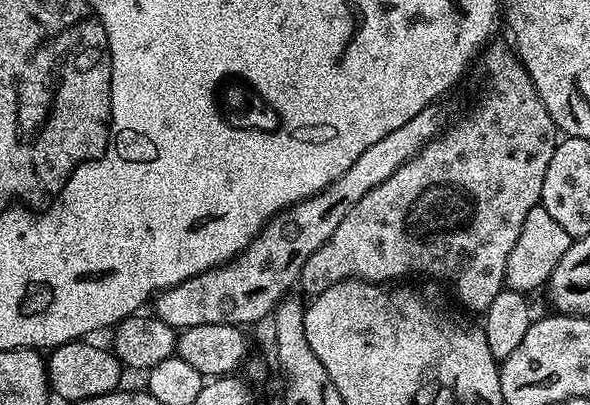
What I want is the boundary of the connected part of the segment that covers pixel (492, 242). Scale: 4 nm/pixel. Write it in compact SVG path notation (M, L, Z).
M489 44L478 58L478 69L480 65L481 71L484 72L484 90L480 93L480 102L461 121L453 120L440 136L435 137L430 143L426 143L426 147L422 147L422 151L418 151L418 155L414 155L412 159L402 163L402 167L398 167L398 171L394 171L394 175L390 175L390 179L386 179L386 183L378 183L378 187L374 187L374 191L366 191L366 195L362 195L362 199L358 199L358 203L354 203L354 207L348 212L346 219L342 219L342 223L338 223L334 235L330 235L330 239L326 239L326 243L322 243L322 247L318 247L318 251L314 251L314 255L310 255L310 259L306 259L306 264L302 266L300 272L299 288L304 288L308 295L315 295L326 291L326 287L334 287L334 283L353 279L396 283L401 279L412 279L408 277L437 277L438 280L445 281L456 292L457 299L470 312L477 313L477 315L486 313L490 303L494 302L494 297L505 288L506 259L510 259L510 250L514 248L514 243L518 240L518 234L522 231L522 222L526 219L526 215L530 215L533 207L540 204L542 182L546 179L546 167L550 167L550 159L554 159L554 151L558 144L556 124L550 119L530 75L524 69L524 64L520 62L519 56L509 46L508 50L506 46L496 44Z

